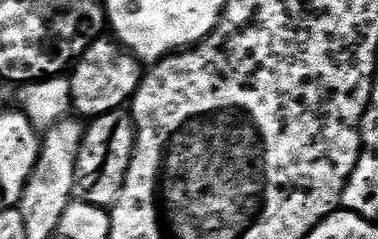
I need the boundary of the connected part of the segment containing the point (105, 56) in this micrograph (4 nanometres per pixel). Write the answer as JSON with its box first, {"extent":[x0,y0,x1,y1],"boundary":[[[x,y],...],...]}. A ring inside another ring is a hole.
{"extent":[68,37,143,120],"boundary":[[[99,37],[73,64],[68,78],[71,83],[73,110],[87,120],[125,108],[131,102],[136,89],[142,84],[143,64],[139,63],[121,43],[110,37]],[[74,71],[74,72],[73,72]],[[86,115],[86,116],[84,116]]]}

